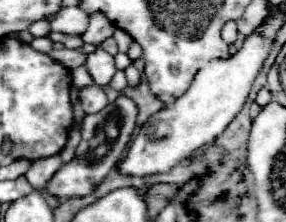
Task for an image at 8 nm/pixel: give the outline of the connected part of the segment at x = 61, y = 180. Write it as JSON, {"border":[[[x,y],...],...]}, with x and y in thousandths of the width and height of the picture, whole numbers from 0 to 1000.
{"border":[[[420,428],[399,464],[378,464],[357,500],[329,518],[294,518],[280,554],[287,635],[266,671],[266,698],[175,806],[168,860],[196,887],[287,887],[287,878],[322,869],[329,842],[371,797],[371,779],[399,761],[427,680],[455,644],[476,527],[483,527],[483,473],[441,428]]]}

